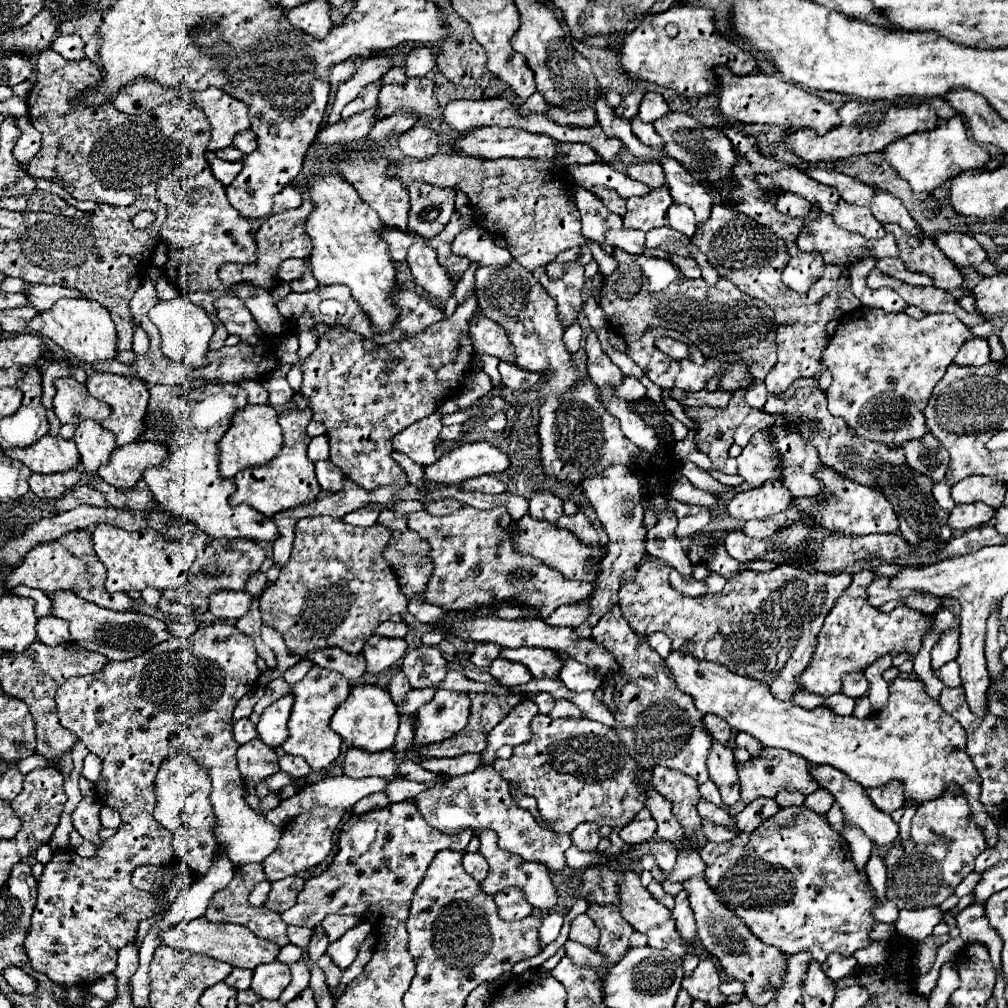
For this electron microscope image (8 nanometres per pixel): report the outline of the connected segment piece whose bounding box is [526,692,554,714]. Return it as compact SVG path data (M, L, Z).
M536 692L536 694L526 694L526 696L530 696L538 704L542 714L550 714L550 710L554 708L554 698L548 692Z

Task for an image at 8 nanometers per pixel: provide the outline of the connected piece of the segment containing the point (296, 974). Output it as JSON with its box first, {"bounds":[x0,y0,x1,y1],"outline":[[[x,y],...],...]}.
{"bounds":[278,960,310,1004],"outline":[[[298,960],[294,964],[290,964],[290,970],[292,970],[292,982],[290,986],[282,992],[282,996],[278,998],[282,1004],[288,1004],[292,998],[296,998],[310,982],[310,970],[308,966],[304,964],[304,960]]]}

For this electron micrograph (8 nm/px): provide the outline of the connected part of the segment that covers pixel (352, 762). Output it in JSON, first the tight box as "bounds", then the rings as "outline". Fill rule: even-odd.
{"bounds":[344,748,398,778],"outline":[[[350,748],[344,758],[344,774],[350,778],[366,778],[366,776],[394,776],[398,770],[396,756],[392,750],[382,752],[366,752],[362,748]]]}

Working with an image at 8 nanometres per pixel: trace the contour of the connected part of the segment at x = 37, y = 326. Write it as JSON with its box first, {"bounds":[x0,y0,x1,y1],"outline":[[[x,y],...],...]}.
{"bounds":[26,298,116,364],"outline":[[[62,298],[54,304],[54,308],[36,314],[30,322],[26,322],[30,330],[36,334],[50,338],[62,350],[76,356],[80,362],[94,364],[96,360],[112,360],[116,356],[116,328],[104,306],[86,298]]]}

